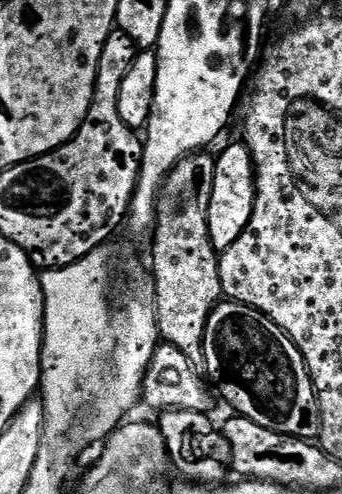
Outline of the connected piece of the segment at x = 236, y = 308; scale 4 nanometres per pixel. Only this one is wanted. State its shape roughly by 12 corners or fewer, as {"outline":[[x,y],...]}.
{"outline":[[231,299],[207,318],[203,368],[236,415],[320,437],[303,354]]}

